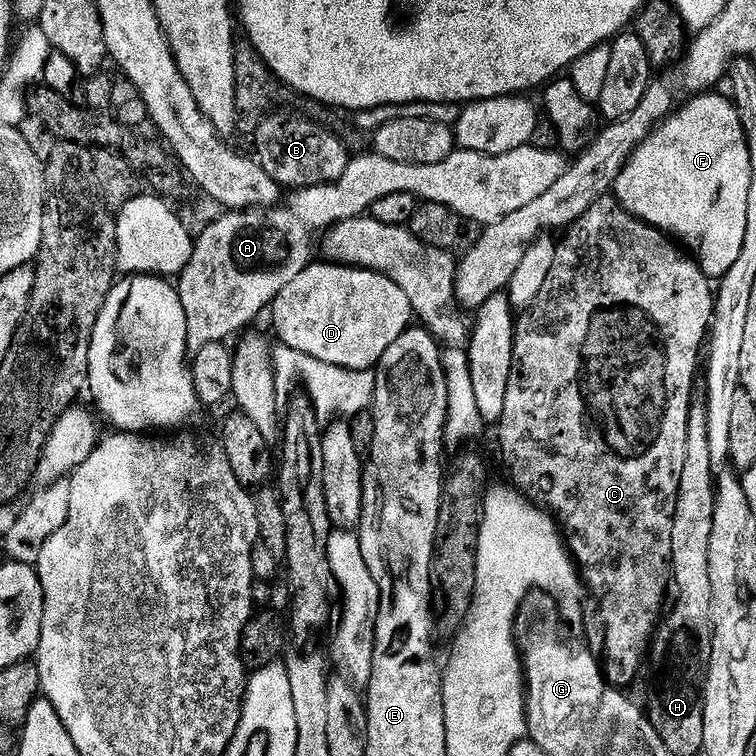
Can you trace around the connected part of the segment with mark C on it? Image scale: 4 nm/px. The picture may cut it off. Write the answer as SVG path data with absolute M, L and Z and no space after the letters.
M615 195L598 198L598 202L594 202L582 218L571 224L563 236L564 241L561 239L556 245L554 267L550 269L550 278L546 278L546 286L542 286L536 301L516 324L514 366L510 370L510 387L506 389L506 407L498 425L500 452L504 455L504 464L512 475L511 483L516 491L537 508L551 513L562 529L566 547L586 589L582 613L587 647L598 654L605 680L624 690L627 684L635 682L640 667L646 664L650 645L666 612L664 599L670 596L674 510L678 506L678 486L682 482L682 466L686 462L688 419L694 403L692 387L696 384L696 367L702 364L700 347L703 344L705 347L716 315L716 292L713 281L687 251L681 250L665 233L645 220L630 215L617 202Z

